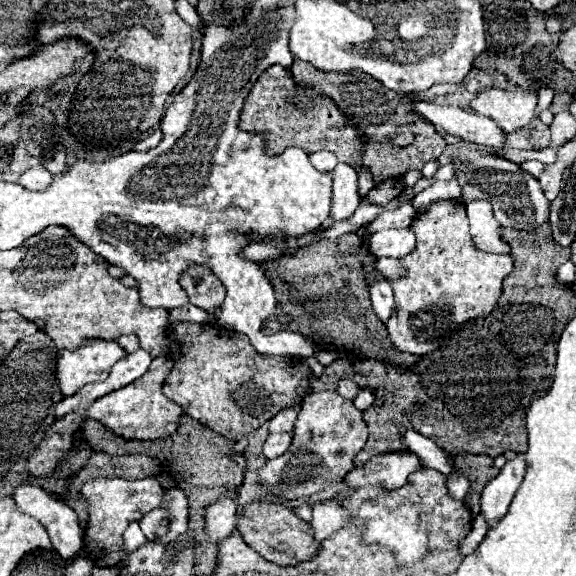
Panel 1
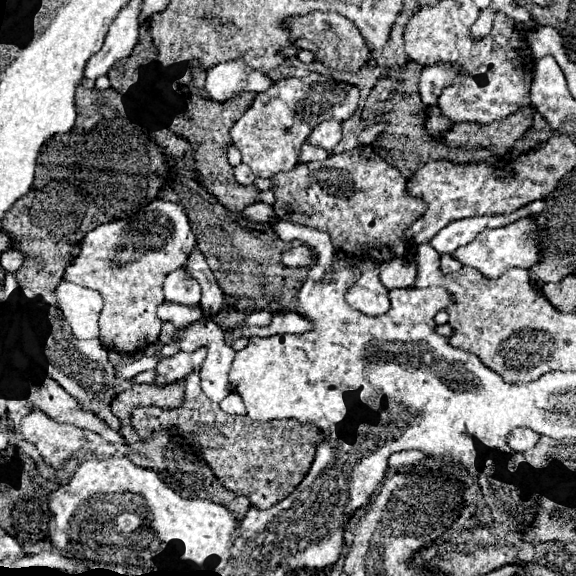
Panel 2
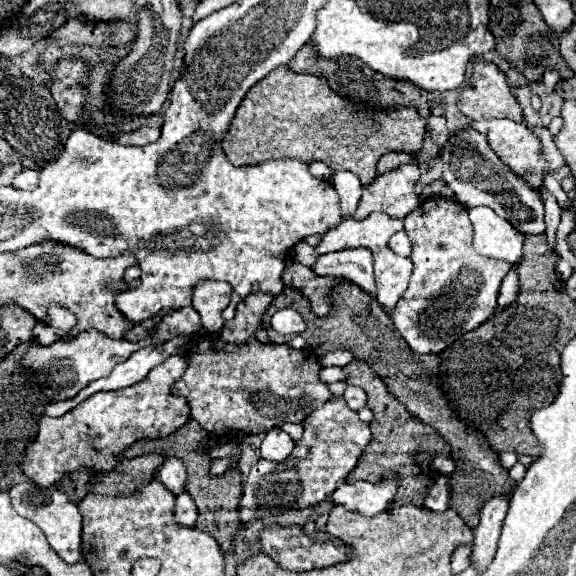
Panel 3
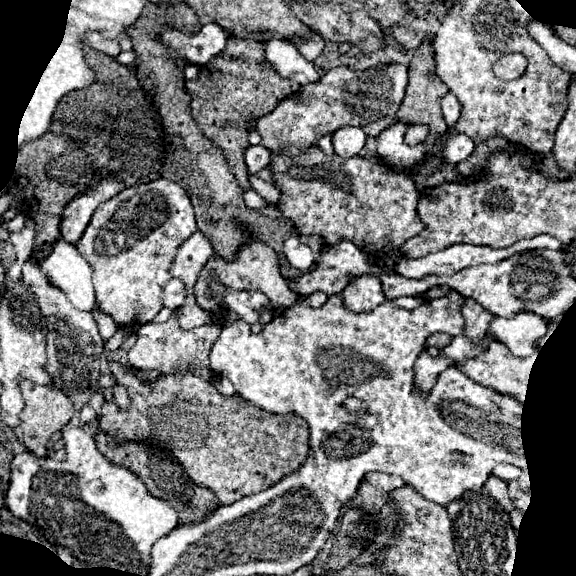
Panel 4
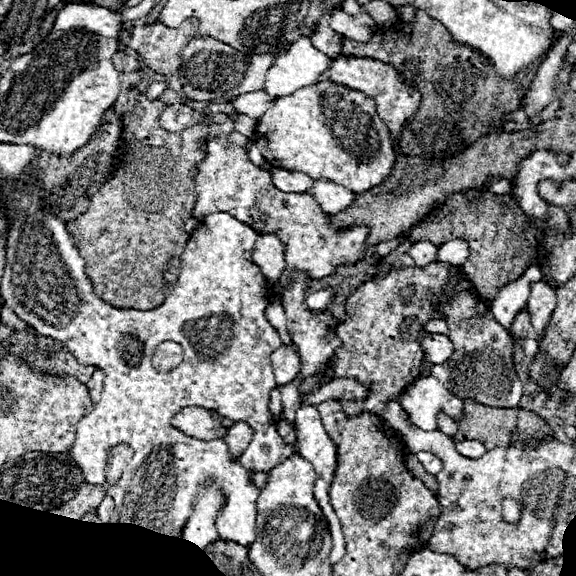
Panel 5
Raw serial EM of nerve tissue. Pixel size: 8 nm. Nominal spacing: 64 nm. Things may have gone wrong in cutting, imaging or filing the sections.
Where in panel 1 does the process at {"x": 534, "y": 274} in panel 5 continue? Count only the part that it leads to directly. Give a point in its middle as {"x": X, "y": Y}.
{"x": 389, "y": 471}

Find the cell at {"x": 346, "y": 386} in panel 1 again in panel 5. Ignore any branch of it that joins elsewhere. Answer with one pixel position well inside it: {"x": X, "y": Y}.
{"x": 424, "y": 252}

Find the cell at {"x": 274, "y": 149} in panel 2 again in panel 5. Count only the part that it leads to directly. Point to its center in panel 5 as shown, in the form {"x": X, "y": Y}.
{"x": 482, "y": 368}

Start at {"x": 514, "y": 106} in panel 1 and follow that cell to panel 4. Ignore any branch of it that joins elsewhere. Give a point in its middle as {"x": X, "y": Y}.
{"x": 46, "y": 410}

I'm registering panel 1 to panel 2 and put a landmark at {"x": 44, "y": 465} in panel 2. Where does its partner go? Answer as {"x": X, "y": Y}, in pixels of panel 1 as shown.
{"x": 500, "y": 73}

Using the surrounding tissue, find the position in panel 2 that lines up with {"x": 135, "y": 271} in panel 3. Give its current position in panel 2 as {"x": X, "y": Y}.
{"x": 436, "y": 330}

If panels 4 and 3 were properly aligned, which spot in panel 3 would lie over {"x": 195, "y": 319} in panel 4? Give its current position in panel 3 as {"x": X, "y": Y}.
{"x": 367, "y": 229}

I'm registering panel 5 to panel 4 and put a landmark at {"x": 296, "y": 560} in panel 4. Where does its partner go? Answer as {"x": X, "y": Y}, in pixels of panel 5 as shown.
{"x": 16, "y": 296}

